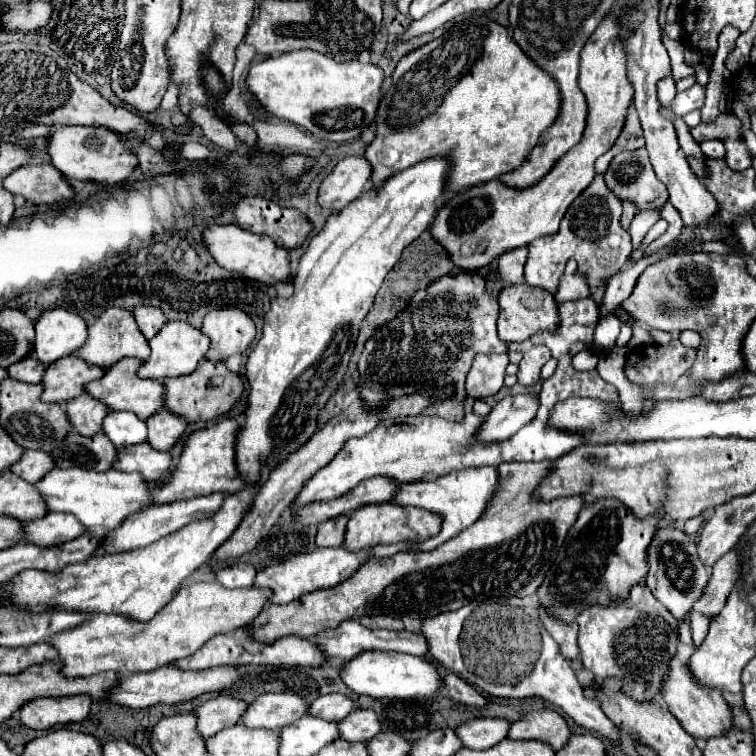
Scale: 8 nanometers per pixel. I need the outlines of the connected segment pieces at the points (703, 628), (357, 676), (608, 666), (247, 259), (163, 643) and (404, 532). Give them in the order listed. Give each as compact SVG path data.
M691 614L691 632L693 632L693 642L695 642L695 646L699 648L701 644L703 644L703 640L705 640L705 636L707 636L707 632L709 632L709 620L707 618L703 618L703 614Z
M363 652L351 662L345 664L341 670L343 682L357 694L369 694L373 698L397 698L397 700L411 700L411 698L435 698L443 690L443 678L437 666L425 658L399 654L399 652Z
M645 582L631 588L625 604L583 610L577 624L583 668L593 672L595 690L599 690L607 678L615 676L621 680L623 694L635 702L649 702L661 696L669 664L677 654L679 620L675 620L673 614L651 594Z
M237 224L209 226L203 232L203 244L207 246L209 254L215 258L215 262L221 268L231 270L231 272L241 272L247 278L257 280L261 284L277 284L289 276L289 254L287 254L287 250L275 246L275 242L271 242L271 238L241 230Z
M219 582L181 586L175 598L163 606L149 622L135 622L119 614L95 614L83 626L51 638L65 662L65 676L95 676L113 670L119 676L135 672L151 672L179 658L195 654L207 640L217 634L227 634L247 626L265 606L269 606L271 590L267 588L237 588L229 590Z
M383 502L383 504L365 504L357 508L349 522L345 532L345 546L347 550L361 550L363 546L375 546L375 544L393 544L405 538L411 540L423 540L429 536L439 534L443 524L443 516L417 508L417 506L399 506L397 502Z

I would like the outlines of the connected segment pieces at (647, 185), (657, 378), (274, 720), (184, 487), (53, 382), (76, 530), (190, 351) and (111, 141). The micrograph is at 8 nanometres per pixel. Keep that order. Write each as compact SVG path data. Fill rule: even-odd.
M633 150L627 154L617 154L605 174L605 184L607 188L619 198L619 200L629 200L635 204L637 212L643 210L661 210L665 206L665 202L669 200L669 192L667 186L663 186L663 182L657 178L651 162L649 162L649 154L647 150Z
M679 338L669 344L647 344L633 348L627 354L625 376L629 382L645 384L673 384L693 364L697 350L683 346Z
M261 694L247 706L239 724L279 732L283 726L299 720L305 714L307 702L297 694Z
M221 418L219 422L195 430L193 434L189 434L183 442L183 450L179 456L179 466L171 472L171 476L161 482L157 494L153 496L153 504L169 504L169 502L177 502L177 500L191 500L203 494L231 494L235 490L243 488L243 480L237 476L237 468L235 468L235 430L237 430L237 422L231 418Z
M77 356L59 358L59 362L53 362L45 370L45 376L41 380L43 384L41 402L63 404L71 398L77 398L83 394L83 384L101 376L103 368L87 364Z
M47 512L41 518L31 522L23 522L23 542L31 542L35 546L59 546L71 538L77 538L85 532L79 520L71 514L55 514Z
M175 320L175 322L167 322L159 334L155 338L149 340L149 348L151 348L151 356L143 362L143 366L139 366L137 376L139 378L153 378L153 380L163 380L163 378L173 378L173 376L183 376L183 374L191 374L197 366L197 362L205 356L205 352L209 350L209 338L205 334L201 334L201 330L191 328L187 322Z
M63 126L51 132L49 156L57 170L67 178L91 180L101 186L121 186L137 168L137 156L129 150L117 134L105 128L87 128L87 126Z

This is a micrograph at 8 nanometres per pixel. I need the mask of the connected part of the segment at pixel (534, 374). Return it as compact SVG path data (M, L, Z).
M531 346L527 352L523 352L523 360L519 364L519 384L523 386L531 386L535 382L541 380L541 368L543 364L551 358L551 352L547 350L547 346Z

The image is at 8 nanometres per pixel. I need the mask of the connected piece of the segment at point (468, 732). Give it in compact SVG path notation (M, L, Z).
M473 718L455 728L455 734L465 748L487 750L507 736L509 722L501 718Z

